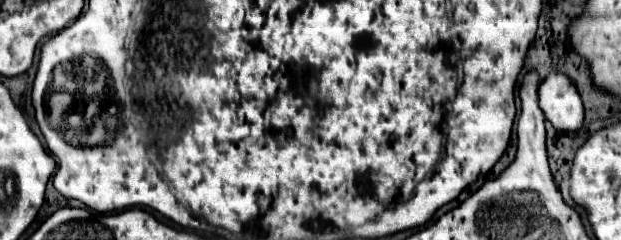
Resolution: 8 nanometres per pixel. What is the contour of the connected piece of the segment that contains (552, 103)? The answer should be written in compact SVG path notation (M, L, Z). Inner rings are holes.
M549 73L539 85L539 107L555 129L575 131L583 123L583 101L567 73Z

